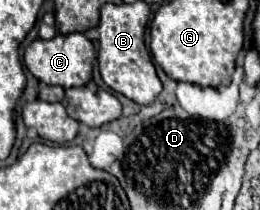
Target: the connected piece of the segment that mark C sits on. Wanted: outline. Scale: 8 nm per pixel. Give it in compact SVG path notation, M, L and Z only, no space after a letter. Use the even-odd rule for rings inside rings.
M57 34L51 40L33 40L25 50L27 70L43 84L57 84L63 88L83 86L91 80L95 64L95 48L83 34Z

